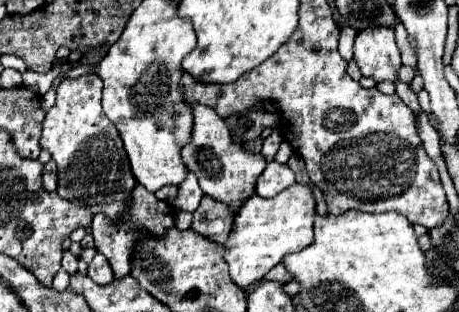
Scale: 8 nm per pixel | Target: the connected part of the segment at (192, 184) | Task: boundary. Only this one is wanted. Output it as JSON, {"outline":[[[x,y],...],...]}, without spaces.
{"outline":[[[187,171],[187,177],[185,177],[185,181],[179,185],[177,197],[175,197],[175,201],[173,201],[175,209],[193,213],[193,211],[197,209],[201,197],[203,197],[203,191],[201,191],[201,187],[199,187],[199,183],[197,183],[197,177],[195,177],[191,171]]]}

